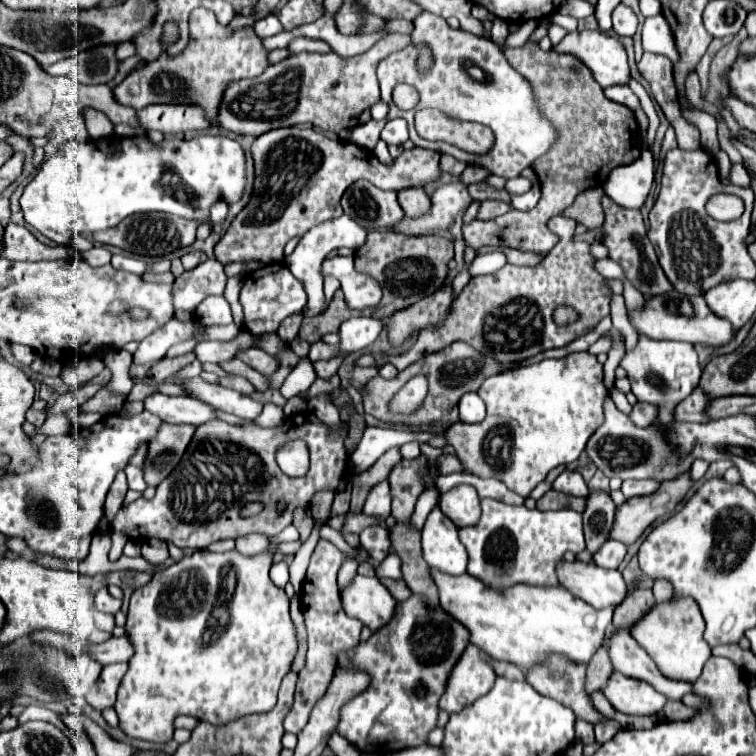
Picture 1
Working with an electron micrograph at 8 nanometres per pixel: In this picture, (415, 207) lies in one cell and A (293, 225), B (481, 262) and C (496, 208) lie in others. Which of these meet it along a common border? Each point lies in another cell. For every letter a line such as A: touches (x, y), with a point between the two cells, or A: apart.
A: touches (410, 188)
B: apart
C: apart

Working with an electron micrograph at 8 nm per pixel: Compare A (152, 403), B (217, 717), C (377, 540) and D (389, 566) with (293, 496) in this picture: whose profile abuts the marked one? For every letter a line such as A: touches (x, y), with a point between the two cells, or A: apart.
A: touches (205, 421)
B: touches (281, 531)
C: apart
D: apart

